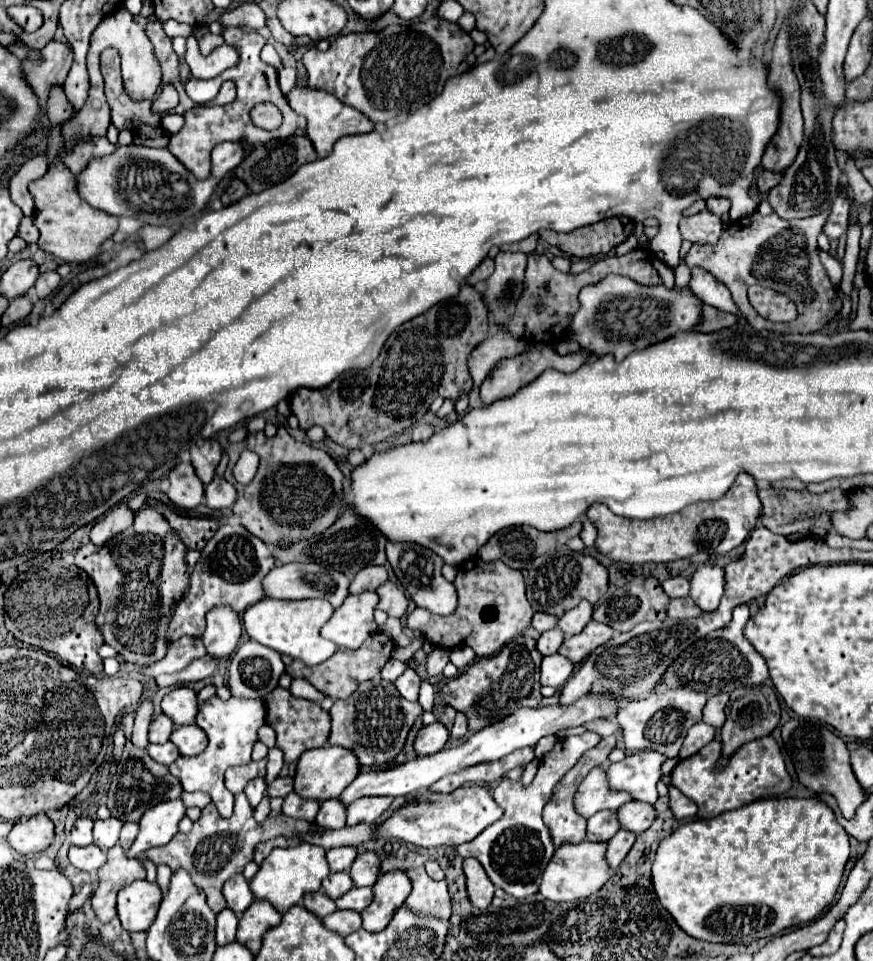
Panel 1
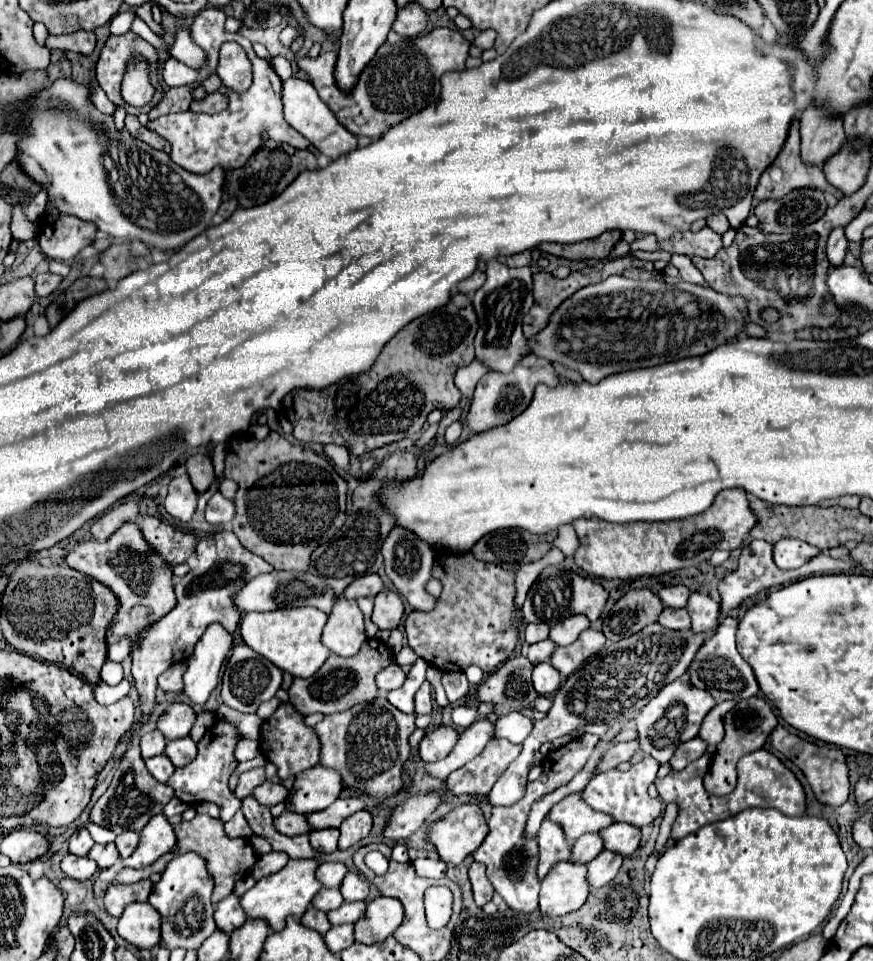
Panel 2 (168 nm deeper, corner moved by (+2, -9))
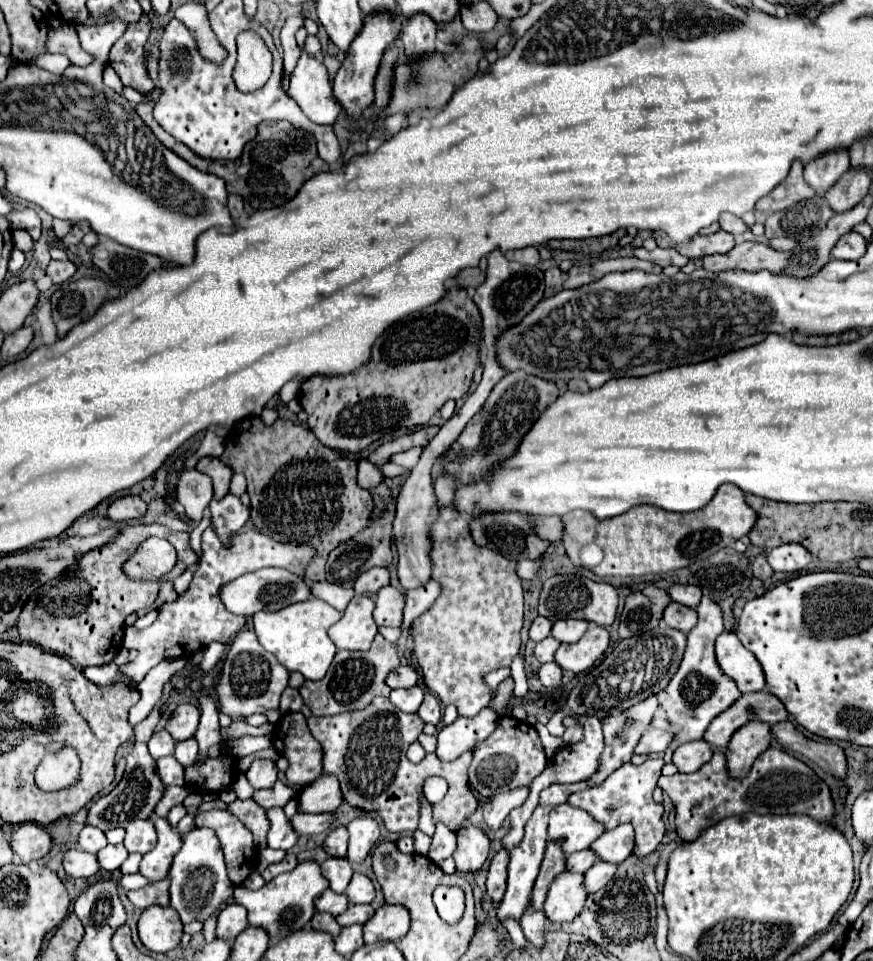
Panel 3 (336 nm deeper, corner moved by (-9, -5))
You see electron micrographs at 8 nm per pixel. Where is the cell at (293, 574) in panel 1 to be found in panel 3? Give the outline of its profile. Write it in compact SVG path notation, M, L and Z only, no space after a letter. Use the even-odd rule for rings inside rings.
M262 568L262 570L256 570L256 572L244 574L244 576L232 580L232 582L228 582L222 588L224 606L232 614L242 614L242 616L254 616L260 610L274 612L274 610L280 610L284 606L304 602L308 598L312 598L310 584L302 576L296 576L296 574L292 574L284 568Z

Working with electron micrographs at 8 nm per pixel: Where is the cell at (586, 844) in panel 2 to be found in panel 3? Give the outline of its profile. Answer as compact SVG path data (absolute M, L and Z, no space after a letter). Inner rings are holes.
M586 848L586 850L574 852L572 856L568 856L568 860L566 860L566 868L568 868L570 872L580 872L580 874L584 874L596 860L598 860L596 852L592 852L590 848Z

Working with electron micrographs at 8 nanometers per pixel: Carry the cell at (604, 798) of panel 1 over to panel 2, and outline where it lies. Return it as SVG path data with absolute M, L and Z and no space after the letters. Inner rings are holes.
M581 792L579 794L571 794L567 798L563 798L559 804L555 804L547 818L555 824L559 824L565 832L565 838L573 844L577 838L581 838L583 834L589 832L601 832L603 828L607 828L613 820L609 820L609 816L605 816L603 812L593 812L593 808L589 808L583 800L581 800Z

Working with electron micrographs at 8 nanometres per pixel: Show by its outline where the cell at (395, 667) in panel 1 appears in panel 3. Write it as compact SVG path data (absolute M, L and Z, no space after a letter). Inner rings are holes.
M412 666L394 668L386 678L386 684L390 688L412 688L416 682L418 682L418 674Z

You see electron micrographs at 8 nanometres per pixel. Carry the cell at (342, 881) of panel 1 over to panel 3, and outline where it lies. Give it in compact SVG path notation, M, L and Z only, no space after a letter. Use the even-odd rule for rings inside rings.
M326 888L320 898L316 898L316 910L320 912L330 912L334 916L342 914L348 908L348 898L346 894L336 894L330 888Z

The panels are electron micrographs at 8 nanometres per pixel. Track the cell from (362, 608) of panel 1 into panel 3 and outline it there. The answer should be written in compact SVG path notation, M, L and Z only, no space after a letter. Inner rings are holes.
M354 596L342 618L328 630L332 642L344 650L368 650L378 632L372 610L374 600L366 596Z

